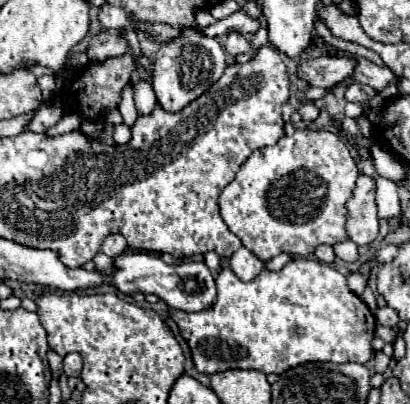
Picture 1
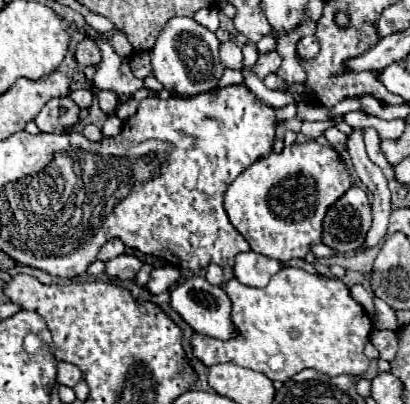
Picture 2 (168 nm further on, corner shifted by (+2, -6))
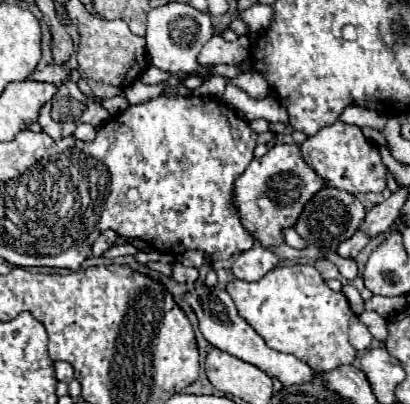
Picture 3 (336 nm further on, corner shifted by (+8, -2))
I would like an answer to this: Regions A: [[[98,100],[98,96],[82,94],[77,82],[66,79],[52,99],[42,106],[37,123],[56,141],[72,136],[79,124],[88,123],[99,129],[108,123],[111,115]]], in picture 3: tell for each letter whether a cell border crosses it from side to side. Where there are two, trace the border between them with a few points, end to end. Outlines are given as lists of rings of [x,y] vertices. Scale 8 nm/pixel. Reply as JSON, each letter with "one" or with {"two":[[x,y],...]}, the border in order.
{"A":"one"}

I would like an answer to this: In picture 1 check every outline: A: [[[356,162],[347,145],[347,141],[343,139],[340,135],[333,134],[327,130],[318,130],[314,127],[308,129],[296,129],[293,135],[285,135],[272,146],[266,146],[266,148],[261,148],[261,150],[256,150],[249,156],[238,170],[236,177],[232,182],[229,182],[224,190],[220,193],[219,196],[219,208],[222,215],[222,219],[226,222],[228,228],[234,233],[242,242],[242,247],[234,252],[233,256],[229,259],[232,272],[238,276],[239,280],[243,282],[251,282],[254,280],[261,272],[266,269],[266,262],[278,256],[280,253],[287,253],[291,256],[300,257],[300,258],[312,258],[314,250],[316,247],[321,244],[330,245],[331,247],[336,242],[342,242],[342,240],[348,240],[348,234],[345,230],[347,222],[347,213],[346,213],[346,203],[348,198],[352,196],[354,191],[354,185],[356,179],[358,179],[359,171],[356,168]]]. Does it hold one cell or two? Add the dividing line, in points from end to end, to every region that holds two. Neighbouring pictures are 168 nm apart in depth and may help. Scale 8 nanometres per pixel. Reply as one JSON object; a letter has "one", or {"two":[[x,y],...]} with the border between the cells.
{"A":{"two":[[242,245],[247,246],[265,262]]}}

